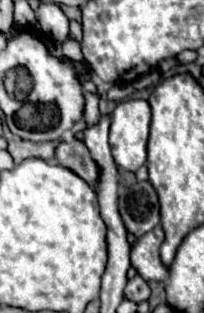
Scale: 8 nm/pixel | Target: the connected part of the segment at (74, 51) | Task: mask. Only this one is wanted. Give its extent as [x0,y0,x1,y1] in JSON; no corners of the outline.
[61,37,91,71]

